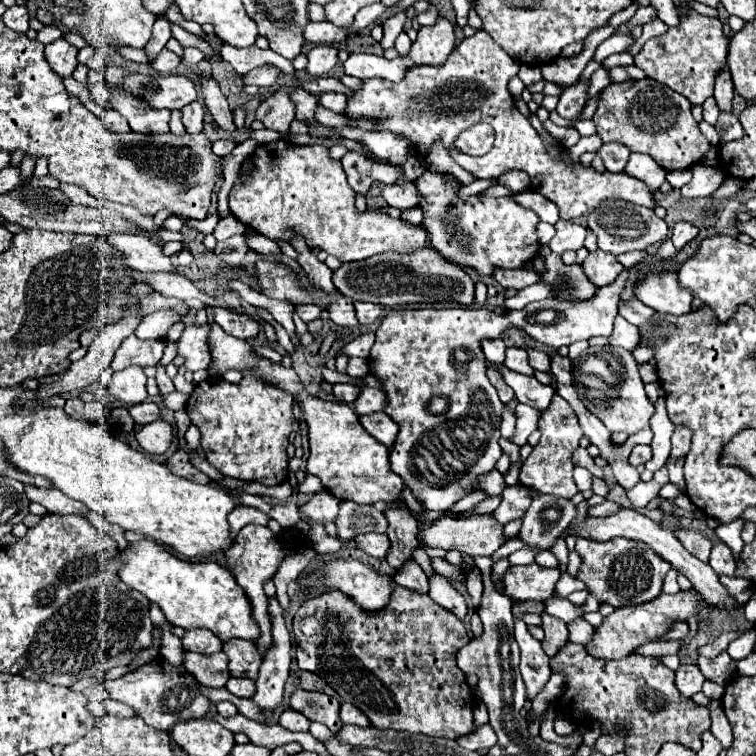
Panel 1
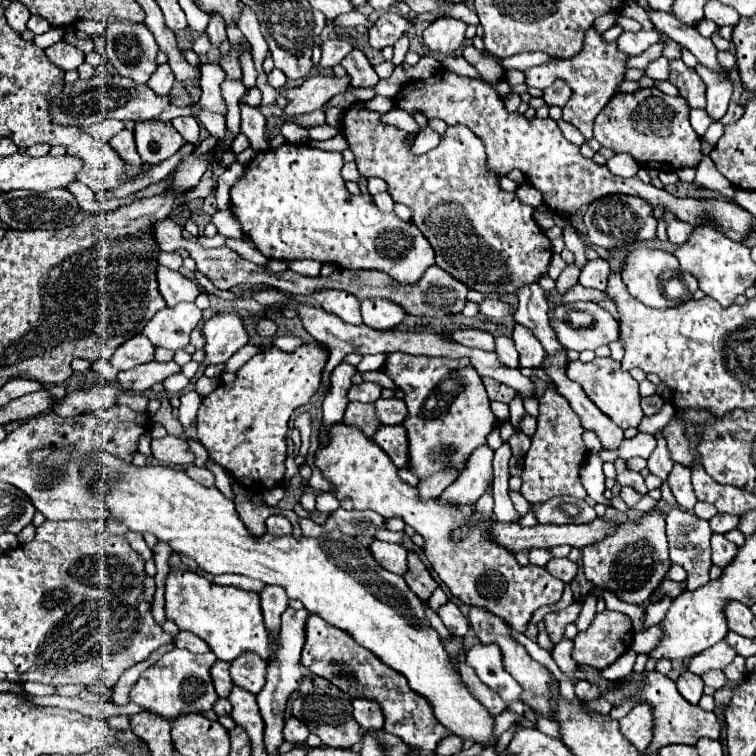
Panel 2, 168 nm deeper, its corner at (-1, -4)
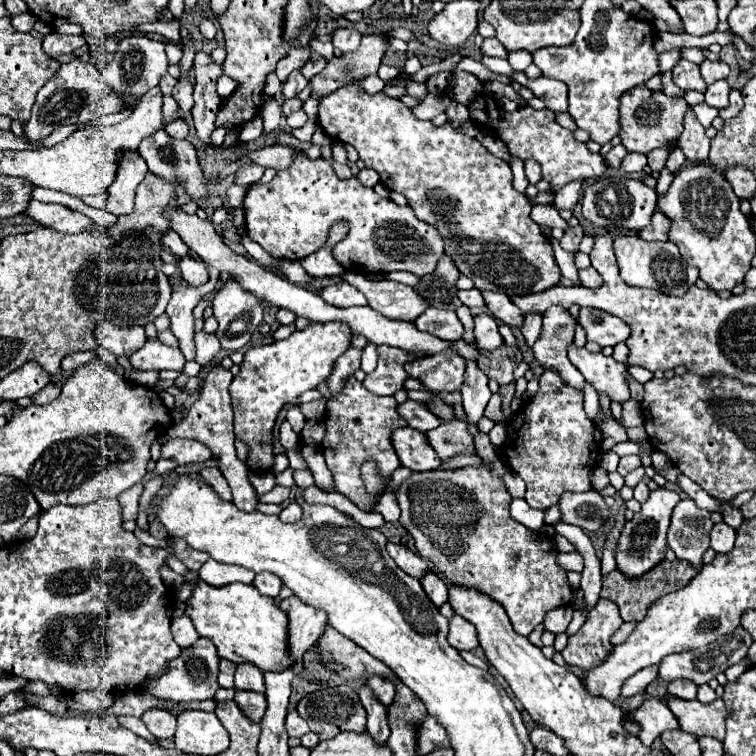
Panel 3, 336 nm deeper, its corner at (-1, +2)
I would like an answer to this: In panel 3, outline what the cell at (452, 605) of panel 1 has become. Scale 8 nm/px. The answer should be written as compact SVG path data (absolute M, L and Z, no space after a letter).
M453 616L449 622L449 644L457 650L473 650L479 646L475 626L461 616Z

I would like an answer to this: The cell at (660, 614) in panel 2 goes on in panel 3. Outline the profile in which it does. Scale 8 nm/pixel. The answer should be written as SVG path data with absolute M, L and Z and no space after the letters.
M627 622L627 624L623 624L613 636L611 636L611 644L621 644L621 642L625 642L627 640L627 636L633 632L633 628L635 628L635 624L633 622Z

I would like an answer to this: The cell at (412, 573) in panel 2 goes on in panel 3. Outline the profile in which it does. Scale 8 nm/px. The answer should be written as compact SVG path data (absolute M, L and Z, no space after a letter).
M429 572L429 574L421 580L421 584L423 584L429 600L431 600L437 608L441 608L441 606L447 602L447 586L445 586L445 582L443 582L437 574Z

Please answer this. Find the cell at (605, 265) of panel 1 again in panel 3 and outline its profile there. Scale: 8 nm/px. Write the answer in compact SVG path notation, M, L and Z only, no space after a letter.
M595 268L579 270L579 280L581 280L581 286L585 286L585 288L599 288L603 284L603 278L599 276L599 272Z

